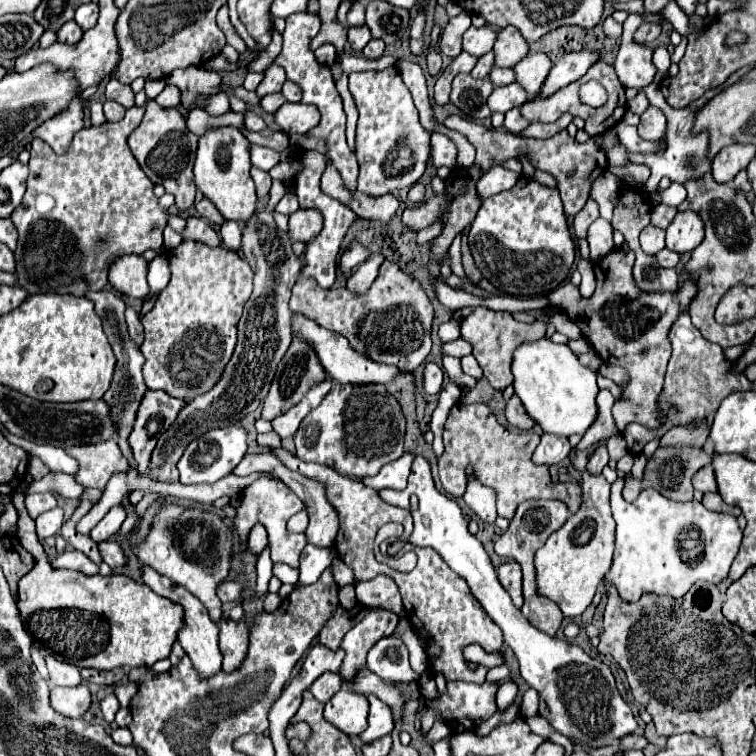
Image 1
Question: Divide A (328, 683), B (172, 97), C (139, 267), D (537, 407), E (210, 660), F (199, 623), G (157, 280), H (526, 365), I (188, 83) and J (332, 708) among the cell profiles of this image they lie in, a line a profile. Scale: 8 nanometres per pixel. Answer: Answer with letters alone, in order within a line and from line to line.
A
B
C
D H
E F
G
I
J

